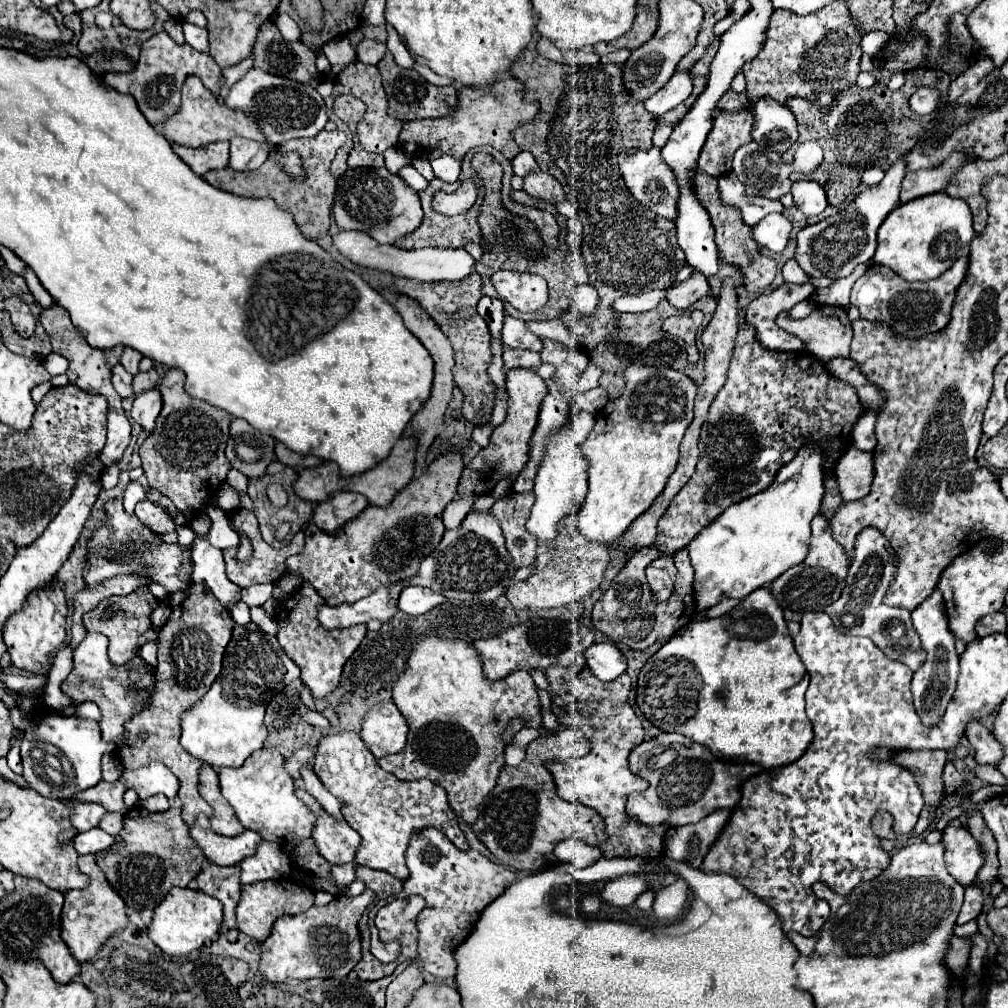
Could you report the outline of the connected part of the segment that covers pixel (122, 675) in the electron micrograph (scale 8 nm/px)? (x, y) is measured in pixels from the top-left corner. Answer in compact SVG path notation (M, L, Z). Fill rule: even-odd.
M87 632L85 640L77 646L77 650L73 654L73 670L65 678L61 690L75 704L83 704L87 700L95 702L101 710L99 726L101 726L103 740L119 744L123 740L123 732L125 732L123 724L135 712L139 712L147 704L147 700L151 698L153 686L155 686L155 672L147 670L143 658L139 658L139 656L135 656L131 660L131 664L123 664L123 666L113 664L107 654L108 643L108 638L105 635Z

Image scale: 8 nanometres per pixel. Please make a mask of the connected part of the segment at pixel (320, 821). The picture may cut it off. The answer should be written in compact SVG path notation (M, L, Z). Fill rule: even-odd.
M297 786L295 794L299 794L299 800L303 800L303 804L307 804L307 808L317 816L317 822L313 826L313 840L319 854L331 864L351 862L355 850L361 844L361 836L349 828L345 820L335 820L331 814L327 814L303 786Z

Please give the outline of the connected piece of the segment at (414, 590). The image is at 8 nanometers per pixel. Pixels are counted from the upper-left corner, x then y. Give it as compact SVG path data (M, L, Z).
M407 586L403 588L403 592L399 594L399 610L405 614L425 614L427 610L437 608L439 604L443 604L445 596L433 592L431 588L423 588L423 586Z

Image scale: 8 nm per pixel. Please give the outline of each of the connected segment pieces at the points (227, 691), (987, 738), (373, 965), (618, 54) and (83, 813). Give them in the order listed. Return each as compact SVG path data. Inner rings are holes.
M253 622L235 626L233 638L225 648L223 668L209 692L181 716L181 746L201 762L217 768L239 768L255 750L263 748L267 730L263 726L263 698L273 698L281 686L299 678L299 668L283 652L275 636L263 634ZM287 674L287 684L283 682ZM257 698L257 702L253 702Z
M971 720L971 724L967 724L967 728L965 728L965 738L973 746L975 758L979 764L991 764L991 766L999 764L999 760L1003 756L1003 748L981 722Z
M363 948L363 958L359 960L359 964L353 968L355 974L361 978L361 980L379 980L383 976L389 976L393 974L397 962L391 962L391 964L381 964L379 960L375 960L369 952L369 948Z
M615 50L615 52L611 52L611 54L601 56L601 62L603 62L603 64L623 64L629 54L631 54L631 52L627 52L627 50Z
M69 798L69 800L63 800L67 804L67 808L71 810L71 824L83 832L83 830L91 830L93 826L99 824L99 820L103 818L103 814L107 812L101 804L91 804L91 802L79 802L75 798Z

